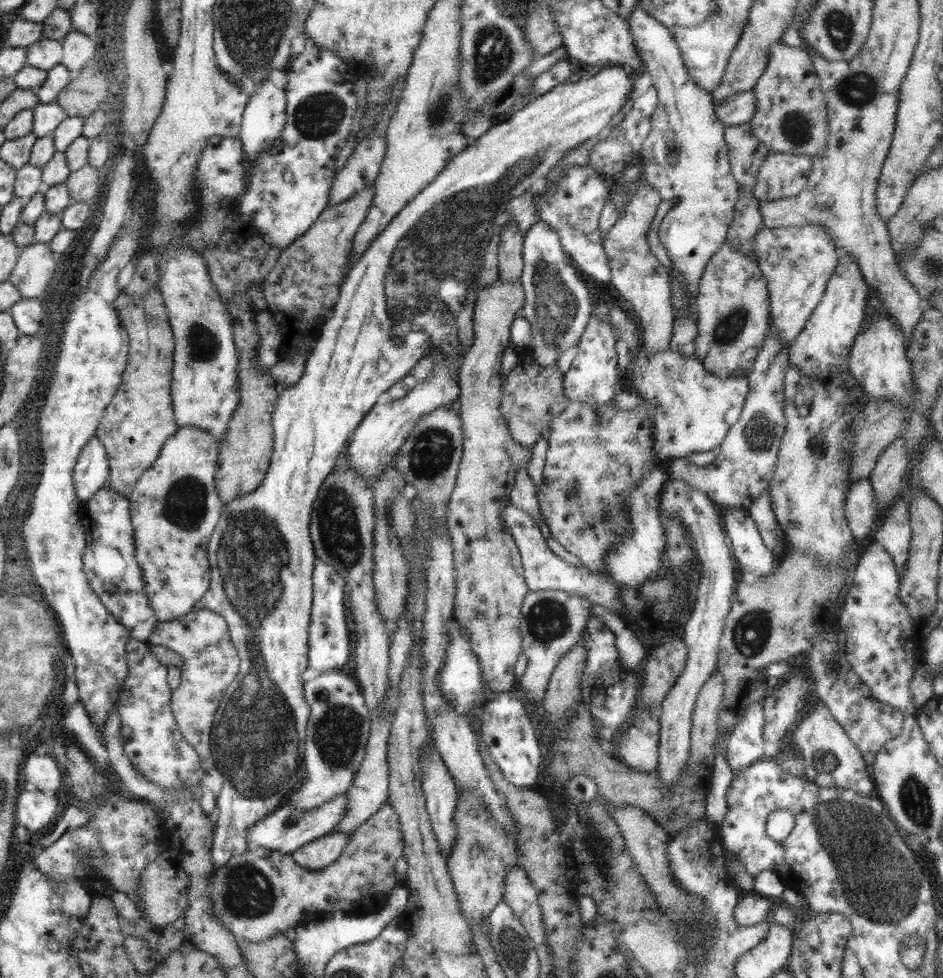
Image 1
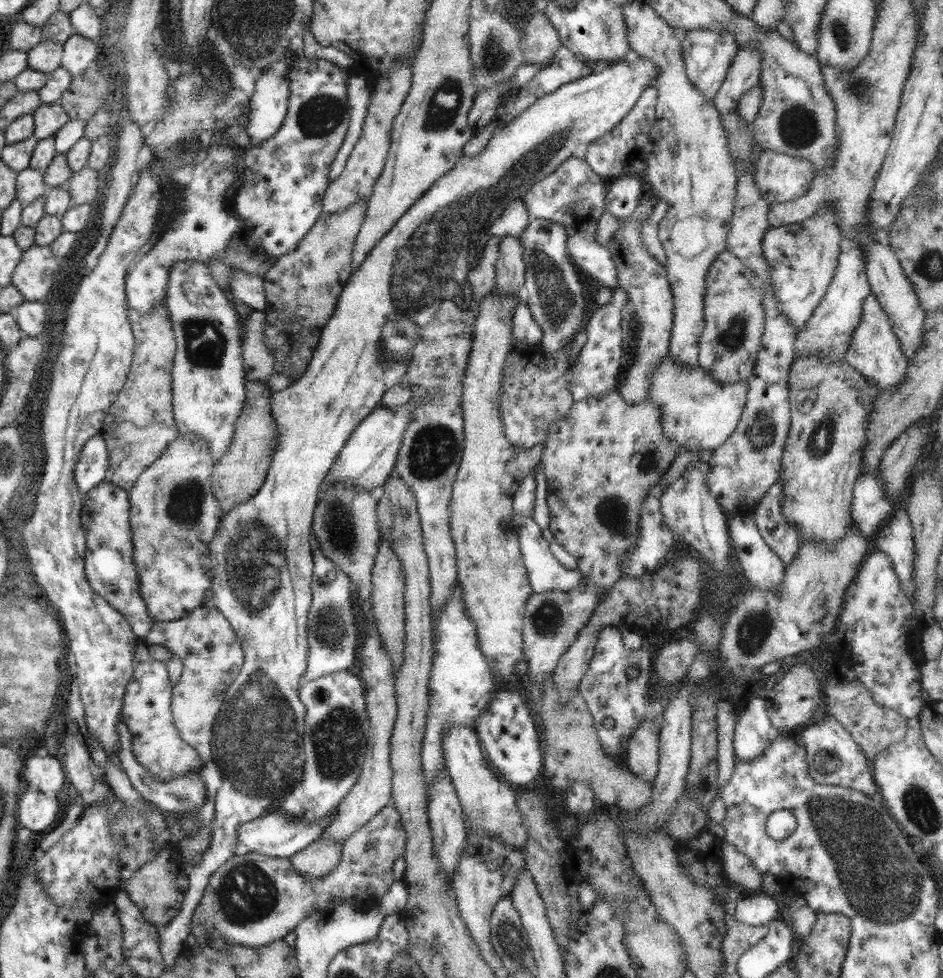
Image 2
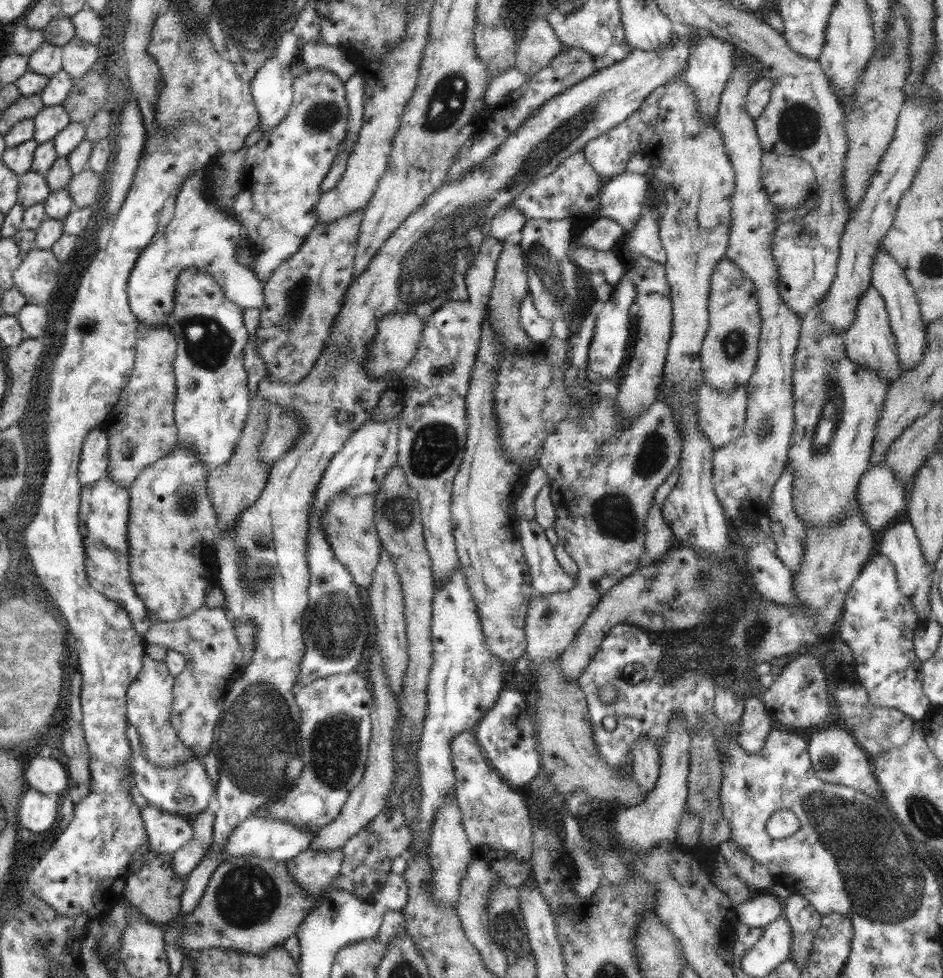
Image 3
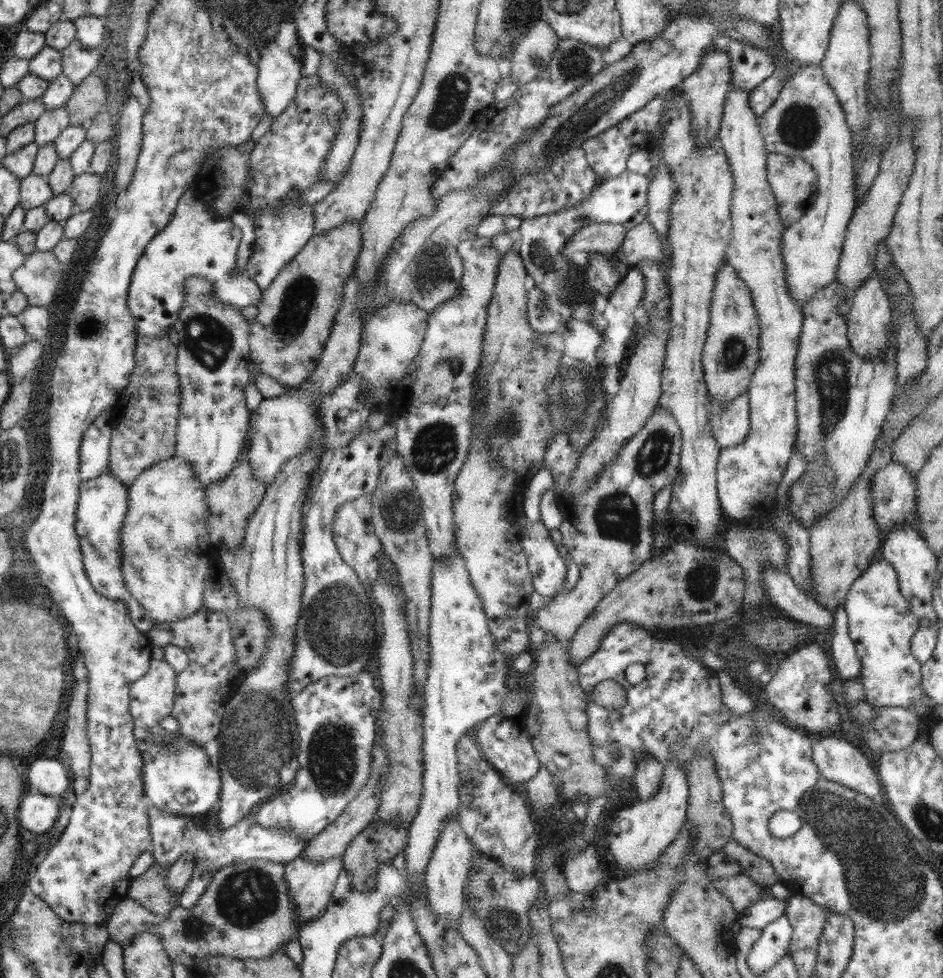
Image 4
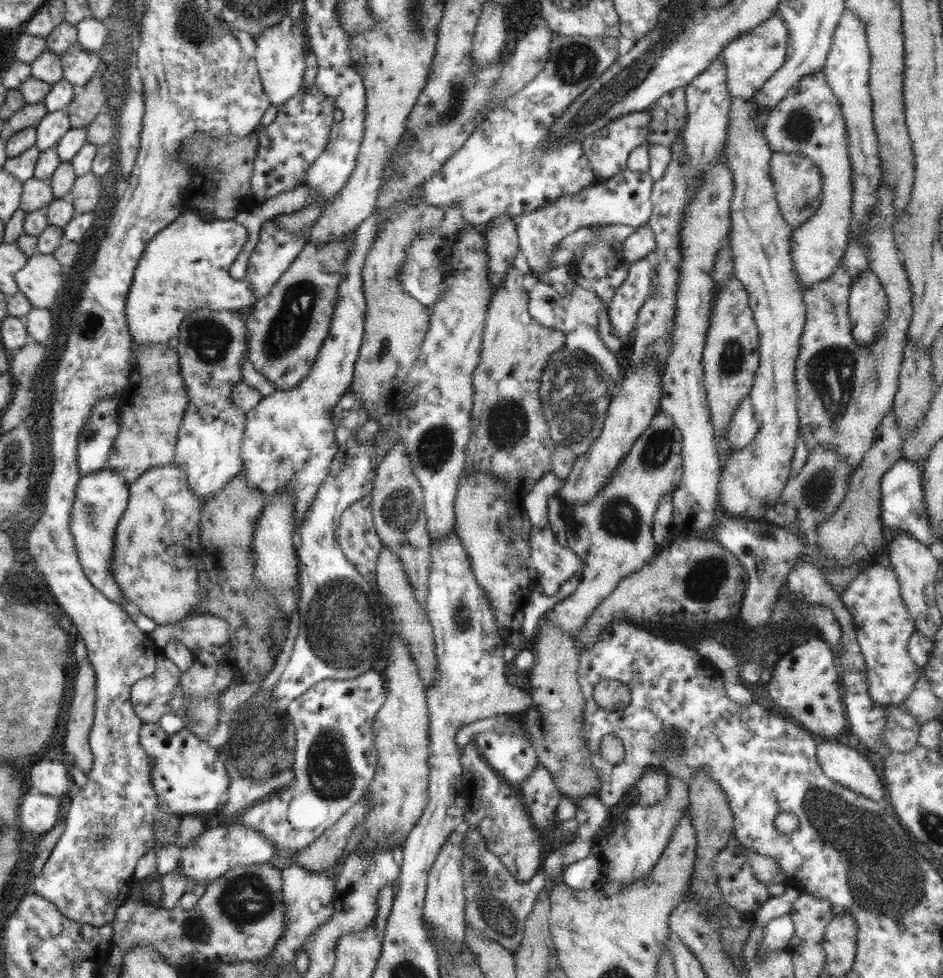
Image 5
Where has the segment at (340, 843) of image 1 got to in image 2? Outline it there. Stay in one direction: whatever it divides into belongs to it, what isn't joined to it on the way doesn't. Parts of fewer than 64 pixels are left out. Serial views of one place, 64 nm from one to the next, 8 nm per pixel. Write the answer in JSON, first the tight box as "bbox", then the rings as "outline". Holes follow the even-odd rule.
{"bbox":[289,838,343,880],"outline":[[[318,838],[289,859],[298,874],[305,879],[316,880],[327,877],[327,874],[338,866],[342,849],[343,843]]]}

